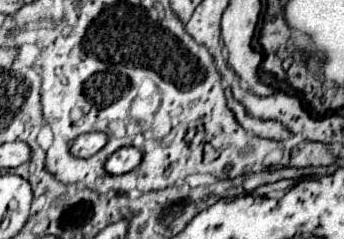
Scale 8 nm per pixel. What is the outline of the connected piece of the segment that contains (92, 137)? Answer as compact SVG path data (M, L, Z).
M85 133L79 135L73 145L71 145L71 153L75 157L91 157L97 151L101 151L107 145L107 135L105 133Z

